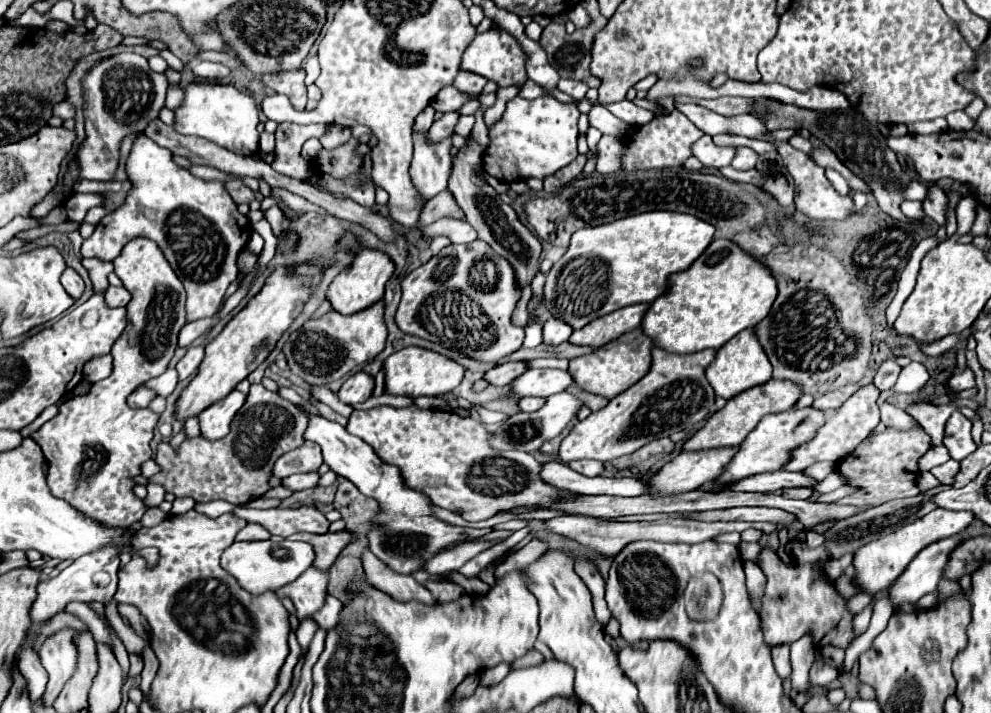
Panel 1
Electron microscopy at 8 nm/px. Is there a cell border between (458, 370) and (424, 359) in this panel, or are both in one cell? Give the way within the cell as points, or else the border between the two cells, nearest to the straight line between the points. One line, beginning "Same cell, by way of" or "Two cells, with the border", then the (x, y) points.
Same cell, by way of (440, 366)

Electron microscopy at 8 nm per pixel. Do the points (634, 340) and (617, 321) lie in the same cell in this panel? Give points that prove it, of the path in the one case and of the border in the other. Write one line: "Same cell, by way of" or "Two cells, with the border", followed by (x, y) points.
Two cells, with the border (594, 348), (601, 347), (601, 345), (605, 345), (609, 341), (614, 341), (621, 335), (641, 326)

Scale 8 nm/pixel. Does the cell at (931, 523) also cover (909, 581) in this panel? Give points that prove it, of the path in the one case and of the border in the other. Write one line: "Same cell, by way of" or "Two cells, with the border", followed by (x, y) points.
Two cells, with the border (891, 586), (905, 572), (909, 563), (919, 554), (919, 551), (922, 551), (931, 543), (952, 537), (965, 530)

